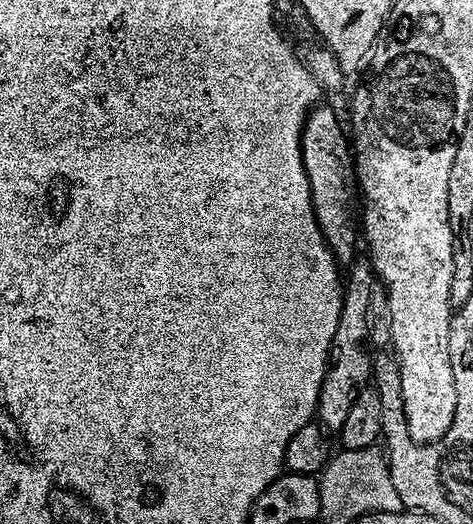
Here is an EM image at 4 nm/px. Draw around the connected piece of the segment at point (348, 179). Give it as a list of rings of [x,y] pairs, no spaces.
[[[318,105],[306,117],[302,127],[302,160],[310,186],[310,200],[320,233],[326,239],[330,252],[339,264],[354,262],[354,246],[360,243],[356,230],[356,159],[352,154],[352,143],[346,140],[346,131],[338,115],[330,107]]]

